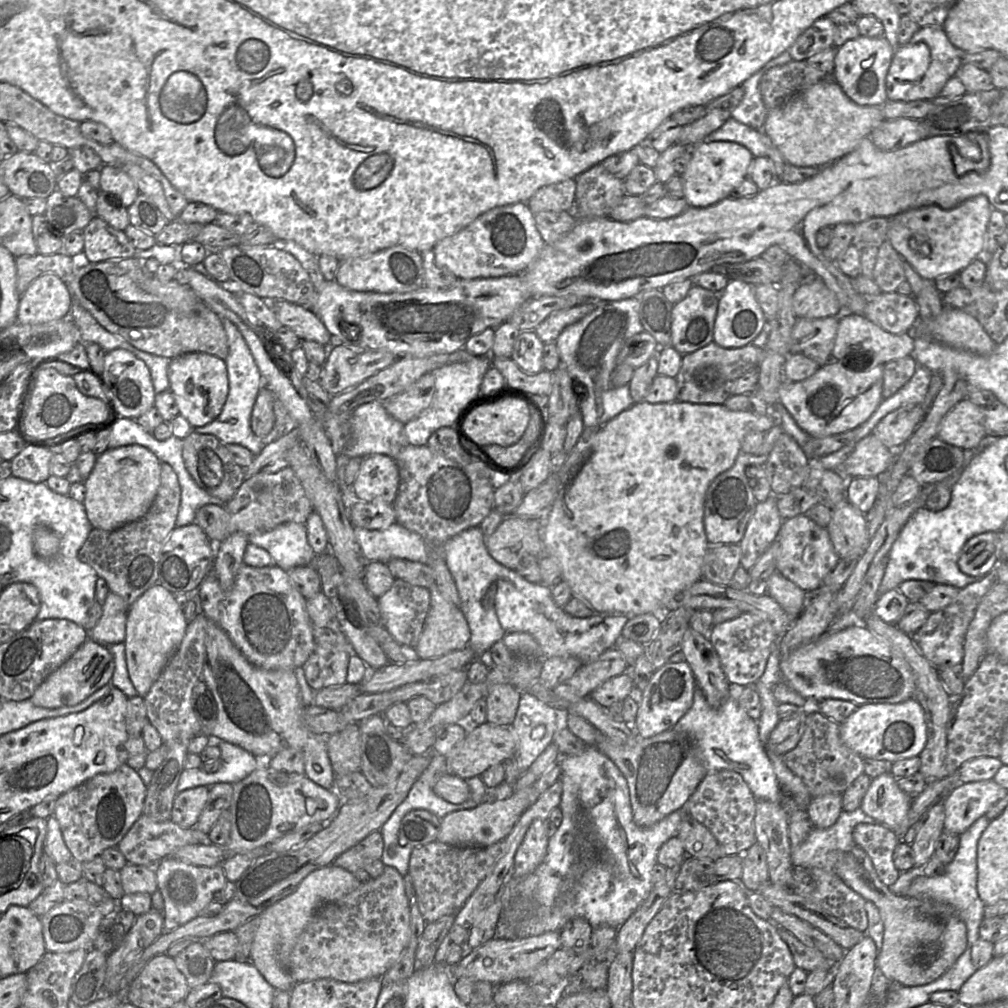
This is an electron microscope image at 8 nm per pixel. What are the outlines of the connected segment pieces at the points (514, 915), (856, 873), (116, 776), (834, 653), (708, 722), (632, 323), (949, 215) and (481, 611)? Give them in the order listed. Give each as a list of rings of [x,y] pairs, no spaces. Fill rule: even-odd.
[[[587,747],[581,755],[561,756],[560,781],[563,789],[559,808],[562,822],[548,840],[547,855],[531,874],[516,878],[510,875],[497,893],[501,902],[501,915],[496,937],[499,939],[527,938],[548,931],[560,931],[567,921],[575,917],[586,919],[592,926],[619,928],[645,899],[653,887],[652,869],[657,863],[660,847],[678,835],[679,824],[687,812],[684,805],[649,827],[639,827],[633,821],[627,781],[613,763],[595,747]],[[527,904],[535,904],[535,914],[528,915]]]
[[[855,845],[850,850],[843,851],[839,854],[838,859],[836,861],[836,865],[835,865],[835,873],[845,882],[846,885],[848,885],[855,892],[861,895],[866,901],[873,902],[878,908],[882,922],[883,922],[884,931],[883,931],[882,948],[876,957],[876,965],[877,965],[877,968],[881,971],[881,973],[883,973],[883,975],[885,975],[885,977],[887,977],[888,979],[899,982],[900,984],[904,986],[919,986],[919,985],[930,983],[938,979],[940,976],[942,976],[947,971],[947,969],[956,961],[956,959],[966,949],[966,946],[967,946],[966,926],[961,919],[959,919],[957,916],[951,916],[948,919],[941,920],[938,917],[933,916],[933,902],[938,902],[938,901],[933,901],[933,899],[917,899],[914,897],[899,896],[899,895],[895,895],[894,893],[892,893],[889,890],[889,888],[886,885],[884,885],[879,879],[875,871],[875,868],[873,866],[873,863],[870,857],[868,856],[868,854],[859,846]],[[926,943],[935,943],[935,945],[939,947],[938,956],[930,965],[925,965],[924,962],[921,962],[921,947]]]
[[[125,762],[111,773],[97,774],[59,796],[53,816],[57,819],[64,842],[72,856],[84,863],[112,846],[117,846],[142,815],[147,786],[138,771]]]
[[[862,624],[850,626],[832,635],[820,638],[817,641],[810,642],[798,647],[797,649],[791,651],[788,655],[781,657],[779,666],[782,675],[782,681],[786,683],[790,688],[795,690],[797,693],[799,693],[801,696],[808,699],[811,703],[828,698],[852,701],[858,706],[868,703],[899,703],[913,697],[915,690],[914,675],[908,663],[901,656],[896,654],[887,643],[878,638],[874,633],[872,633]]]
[[[731,684],[729,699],[718,709],[712,708],[702,691],[696,687],[691,708],[672,729],[686,733],[694,741],[697,756],[707,774],[721,770],[735,771],[742,776],[756,800],[780,803],[782,789],[766,747],[759,738],[757,721],[749,717],[738,703],[738,696],[743,687]]]
[[[634,296],[622,300],[597,301],[593,311],[565,327],[556,339],[561,366],[566,368],[577,385],[585,387],[585,397],[578,403],[584,427],[599,428],[634,404],[628,385],[614,388],[610,377],[625,341],[643,331],[639,302]]]
[[[982,194],[969,198],[949,209],[936,205],[911,209],[890,218],[887,240],[922,278],[934,281],[944,275],[959,273],[983,251],[991,210],[989,199]]]
[[[475,526],[461,531],[444,544],[445,562],[458,591],[459,608],[470,630],[468,647],[474,652],[475,658],[488,652],[491,646],[502,640],[506,634],[499,623],[494,606],[485,608],[481,601],[491,584],[497,585],[498,578],[510,578],[506,575],[509,568],[499,564],[489,555],[484,538],[479,526]]]

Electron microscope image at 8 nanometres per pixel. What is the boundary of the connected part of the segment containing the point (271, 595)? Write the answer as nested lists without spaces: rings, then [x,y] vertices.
[[[243,563],[229,591],[222,590],[212,566],[200,584],[198,594],[206,618],[222,628],[233,644],[255,666],[266,670],[290,669],[294,671],[298,667],[303,667],[316,647],[306,607],[307,599],[292,585],[288,572],[275,564],[267,567],[253,567]]]

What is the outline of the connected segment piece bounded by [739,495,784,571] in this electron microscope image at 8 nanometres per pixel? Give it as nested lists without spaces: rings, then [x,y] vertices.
[[[770,496],[758,502],[740,541],[741,565],[751,570],[770,545],[775,541],[782,527],[783,519],[777,507],[777,497]]]

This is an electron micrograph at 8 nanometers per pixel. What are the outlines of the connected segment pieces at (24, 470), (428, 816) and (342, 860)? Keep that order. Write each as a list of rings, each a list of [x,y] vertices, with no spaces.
[[[24,447],[12,460],[11,474],[33,483],[45,483],[50,476],[50,459],[54,451]]]
[[[427,810],[409,811],[401,820],[399,844],[419,847],[437,840],[441,819]]]
[[[373,831],[363,840],[339,855],[333,864],[355,873],[369,863],[379,860],[383,852],[383,837],[380,831]]]

